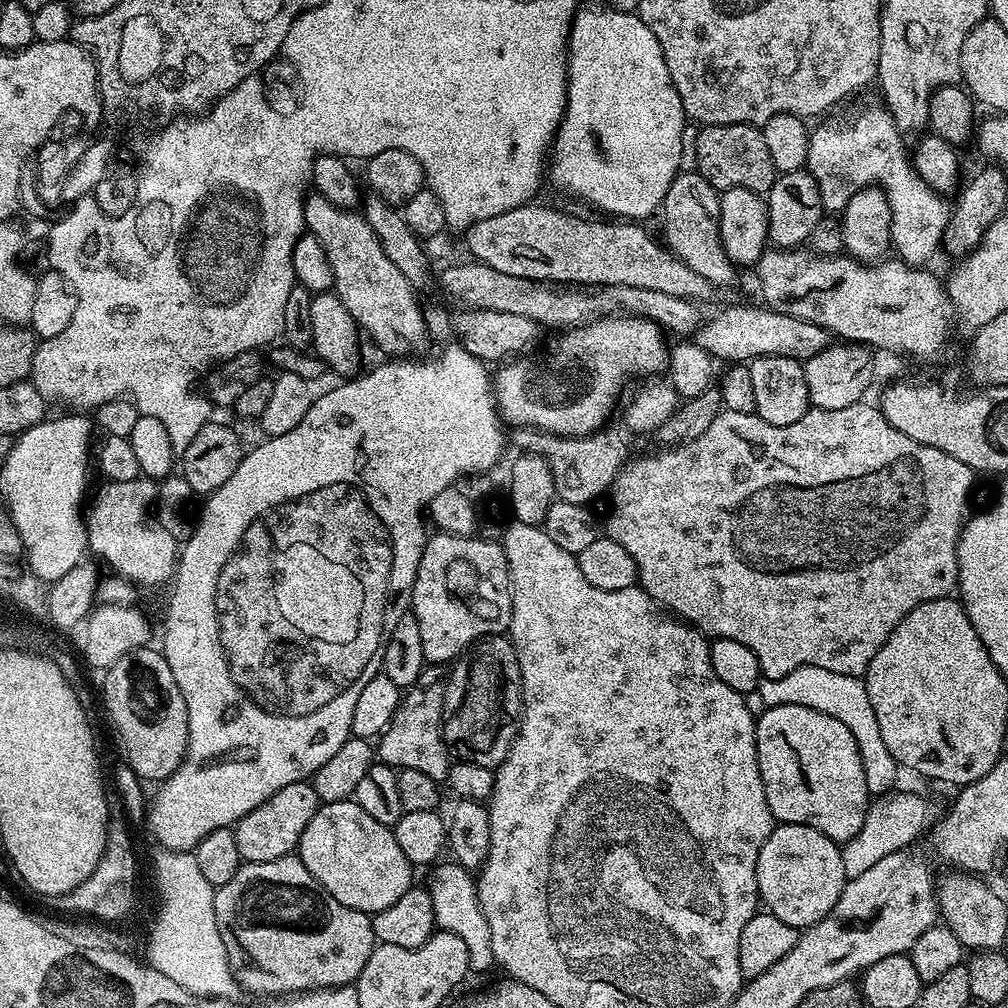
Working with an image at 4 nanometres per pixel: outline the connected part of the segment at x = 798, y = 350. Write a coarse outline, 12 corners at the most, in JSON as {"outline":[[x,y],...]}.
{"outline":[[732,304],[694,333],[717,361],[814,358],[830,334],[774,308]]}

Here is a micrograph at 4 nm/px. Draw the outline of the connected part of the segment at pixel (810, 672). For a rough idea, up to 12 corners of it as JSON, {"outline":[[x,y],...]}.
{"outline":[[802,666],[761,679],[764,708],[810,706],[878,724],[858,676]]}

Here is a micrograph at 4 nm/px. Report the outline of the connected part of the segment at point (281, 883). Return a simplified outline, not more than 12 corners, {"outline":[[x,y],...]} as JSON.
{"outline":[[299,855],[215,889],[237,985],[355,985],[377,946]]}

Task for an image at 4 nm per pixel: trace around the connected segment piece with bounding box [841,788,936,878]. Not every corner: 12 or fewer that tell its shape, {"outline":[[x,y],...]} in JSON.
{"outline":[[893,788],[841,847],[845,877],[870,870],[935,823],[927,800]]}

